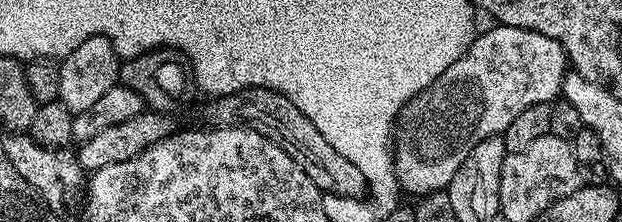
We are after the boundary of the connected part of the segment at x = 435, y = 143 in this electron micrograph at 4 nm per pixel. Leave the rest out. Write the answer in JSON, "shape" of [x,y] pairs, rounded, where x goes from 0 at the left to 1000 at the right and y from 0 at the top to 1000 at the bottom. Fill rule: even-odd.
{"shape":[[[789,113],[783,144],[765,153],[754,221],[703,365],[666,428],[632,559],[632,766],[641,838],[666,887],[688,878],[693,860],[711,860],[728,815],[728,779],[741,761],[741,725],[760,698],[762,662],[781,626],[807,613],[830,527],[850,473],[881,473],[900,441],[905,347],[913,333],[915,288],[905,212],[889,167],[850,131],[831,131],[807,113]]]}

